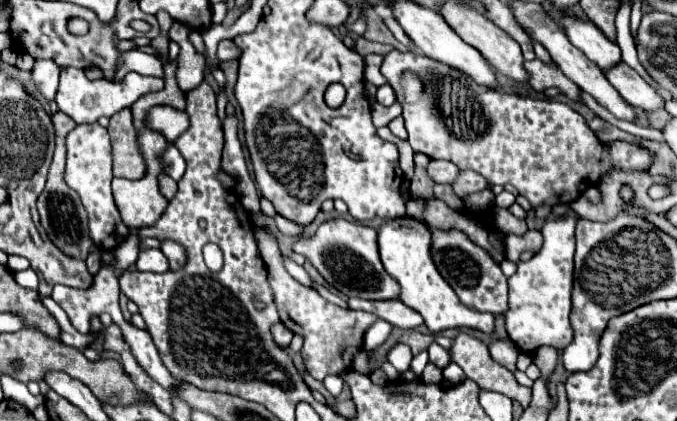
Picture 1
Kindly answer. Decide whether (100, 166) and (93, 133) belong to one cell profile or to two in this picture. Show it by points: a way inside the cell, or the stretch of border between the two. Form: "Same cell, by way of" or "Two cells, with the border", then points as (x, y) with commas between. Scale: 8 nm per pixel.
Same cell, by way of (98, 150)

